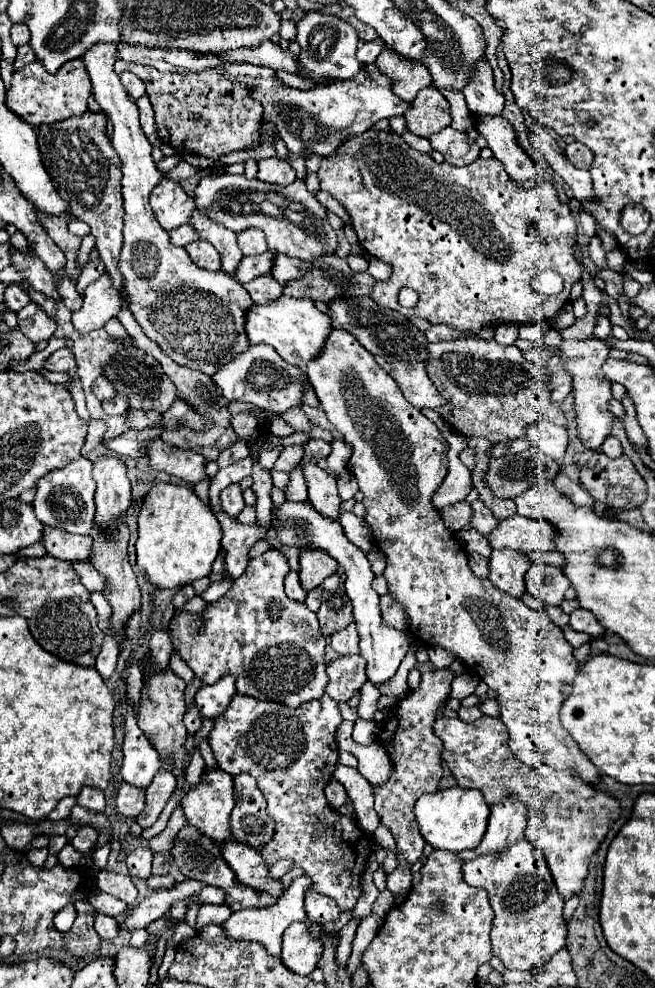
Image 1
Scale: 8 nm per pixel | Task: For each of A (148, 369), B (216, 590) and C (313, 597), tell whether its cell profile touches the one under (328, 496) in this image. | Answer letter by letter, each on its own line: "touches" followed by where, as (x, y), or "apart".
A: apart
B: apart
C: apart

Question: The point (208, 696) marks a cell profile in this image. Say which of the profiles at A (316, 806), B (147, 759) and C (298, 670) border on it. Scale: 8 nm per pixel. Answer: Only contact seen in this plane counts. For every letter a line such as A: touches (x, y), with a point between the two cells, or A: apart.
A: touches (226, 708)
B: apart
C: touches (222, 678)

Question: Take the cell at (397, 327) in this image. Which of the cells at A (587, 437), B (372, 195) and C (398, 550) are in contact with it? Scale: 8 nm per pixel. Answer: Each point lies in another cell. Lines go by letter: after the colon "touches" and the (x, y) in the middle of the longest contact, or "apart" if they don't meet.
A: apart
B: touches (387, 307)
C: touches (379, 367)

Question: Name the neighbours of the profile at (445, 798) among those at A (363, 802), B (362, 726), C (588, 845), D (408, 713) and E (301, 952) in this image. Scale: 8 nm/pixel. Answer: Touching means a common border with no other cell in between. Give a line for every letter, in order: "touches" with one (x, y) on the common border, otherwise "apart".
A: apart
B: apart
C: touches (475, 788)
D: touches (415, 815)
E: apart

